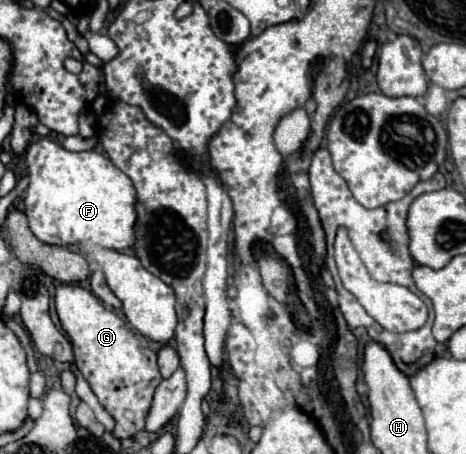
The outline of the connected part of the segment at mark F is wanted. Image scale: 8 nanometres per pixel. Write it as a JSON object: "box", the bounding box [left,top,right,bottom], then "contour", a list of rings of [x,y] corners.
{"box":[25,138,135,250],"contour":[[[43,138],[33,142],[25,150],[25,166],[29,176],[29,186],[25,192],[25,216],[29,220],[31,232],[45,244],[71,246],[77,242],[93,242],[111,250],[131,248],[135,242],[135,188],[131,180],[117,170],[109,158],[99,152],[67,152],[59,142]]]}

